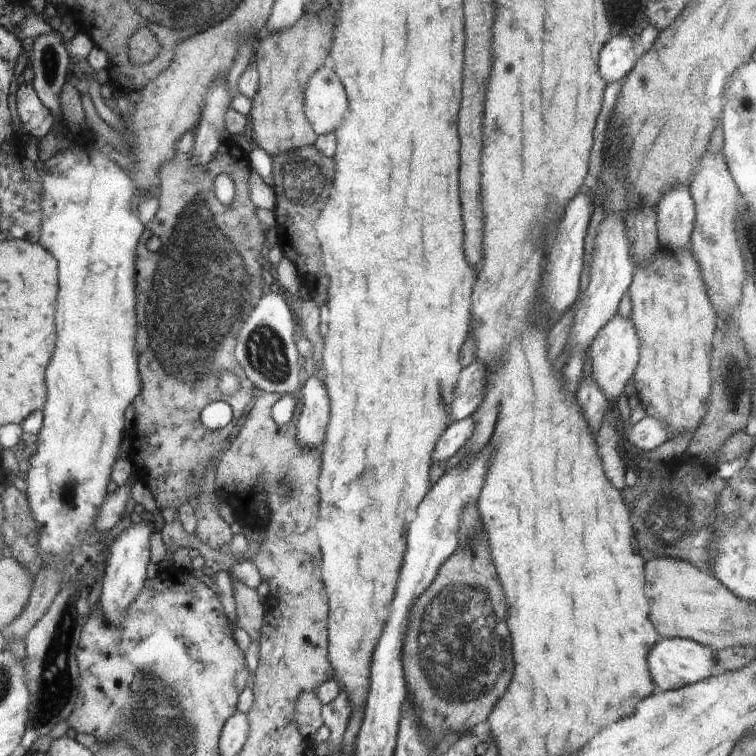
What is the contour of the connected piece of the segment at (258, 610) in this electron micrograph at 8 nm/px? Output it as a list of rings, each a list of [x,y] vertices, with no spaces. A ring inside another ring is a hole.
[[[231,576],[236,604],[236,625],[250,636],[251,642],[259,642],[262,625],[264,624],[265,604],[259,601],[256,590],[244,586]]]

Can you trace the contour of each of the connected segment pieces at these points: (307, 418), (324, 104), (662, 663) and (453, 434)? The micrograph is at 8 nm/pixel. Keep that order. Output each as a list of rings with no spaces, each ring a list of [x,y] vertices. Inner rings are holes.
[[[316,374],[302,386],[302,410],[297,420],[296,440],[300,448],[322,448],[329,421],[330,401],[326,386]]]
[[[322,65],[320,70],[310,76],[305,92],[304,114],[318,136],[334,133],[338,128],[348,108],[346,98],[345,88],[332,68]]]
[[[680,637],[663,638],[654,644],[652,650],[648,652],[646,662],[648,662],[648,670],[650,670],[657,691],[669,691],[696,684],[696,682],[724,672],[716,664],[714,653],[708,646],[693,640]]]
[[[472,415],[462,420],[453,421],[437,440],[436,448],[432,452],[432,461],[444,462],[454,456],[466,443],[466,440],[474,434],[474,426],[476,426],[476,420],[472,418]]]

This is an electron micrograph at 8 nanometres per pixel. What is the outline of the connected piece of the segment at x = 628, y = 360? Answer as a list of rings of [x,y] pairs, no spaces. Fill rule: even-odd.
[[[620,314],[602,326],[591,344],[590,357],[592,359],[592,378],[598,384],[598,388],[604,392],[606,400],[613,406],[618,398],[625,394],[624,388],[633,378],[639,359],[638,334],[634,324],[629,318],[622,318]]]

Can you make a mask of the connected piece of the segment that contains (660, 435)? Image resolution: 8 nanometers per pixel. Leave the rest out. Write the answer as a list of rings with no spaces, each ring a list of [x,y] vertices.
[[[645,416],[632,425],[625,435],[628,442],[641,451],[650,451],[662,446],[670,436],[664,422],[658,418],[652,418],[652,416]]]

